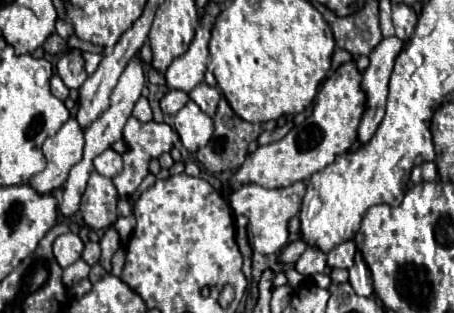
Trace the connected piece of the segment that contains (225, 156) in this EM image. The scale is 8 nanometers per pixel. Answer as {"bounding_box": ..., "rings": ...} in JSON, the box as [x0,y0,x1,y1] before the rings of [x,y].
{"bounding_box":[197,98,259,174],"rings":[[[225,98],[219,100],[213,122],[215,134],[209,144],[197,152],[197,160],[211,174],[223,174],[227,168],[233,172],[241,166],[249,142],[259,136],[259,126],[239,118]]]}

